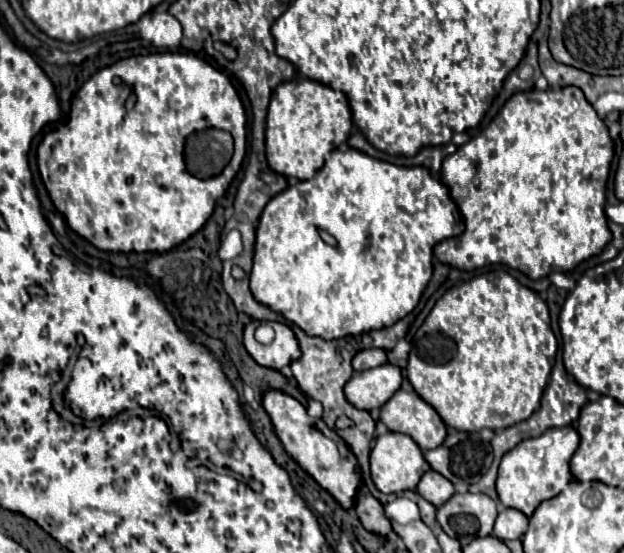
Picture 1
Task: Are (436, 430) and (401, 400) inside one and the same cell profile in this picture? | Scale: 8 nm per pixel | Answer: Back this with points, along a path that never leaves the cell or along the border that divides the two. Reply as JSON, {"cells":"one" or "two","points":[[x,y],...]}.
{"cells":"one","points":[[419,405]]}

